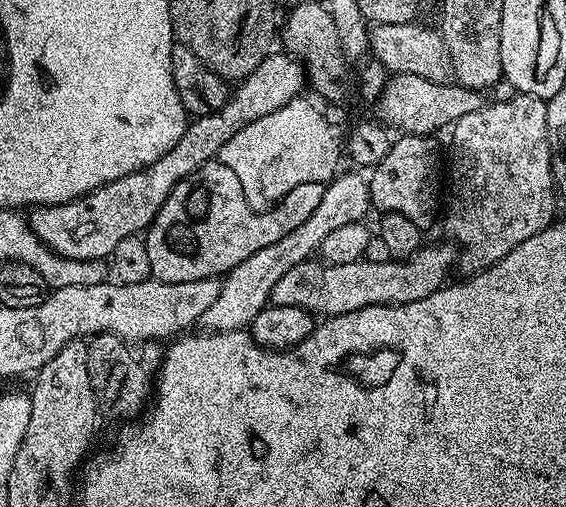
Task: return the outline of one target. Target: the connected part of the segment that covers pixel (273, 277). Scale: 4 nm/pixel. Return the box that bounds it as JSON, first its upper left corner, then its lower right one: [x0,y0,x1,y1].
[199,173,371,331]

